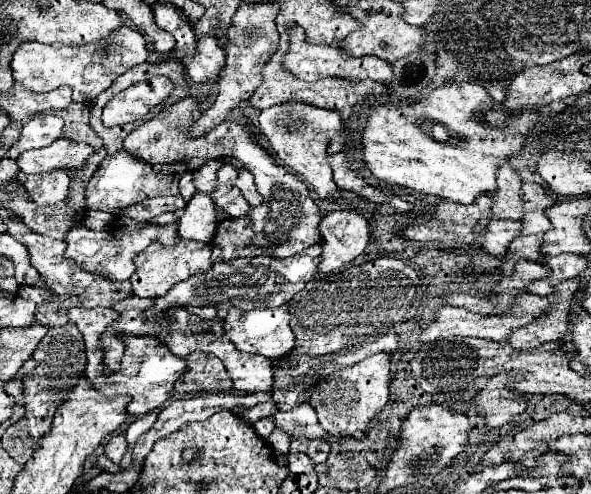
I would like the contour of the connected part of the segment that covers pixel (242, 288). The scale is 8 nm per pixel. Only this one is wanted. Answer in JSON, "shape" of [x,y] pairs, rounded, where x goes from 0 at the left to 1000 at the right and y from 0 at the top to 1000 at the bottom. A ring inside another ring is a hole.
{"shape":[[[541,492],[514,504],[511,512],[484,524],[464,524],[453,516],[440,520],[406,520],[382,532],[362,532],[362,540],[352,553],[338,553],[332,561],[321,561],[311,573],[294,577],[277,601],[264,605],[264,617],[250,626],[247,646],[261,654],[288,654],[291,646],[277,642],[288,613],[298,613],[305,621],[311,617],[332,617],[332,621],[403,621],[413,630],[426,630],[437,621],[474,621],[487,613],[514,577],[531,561],[541,532]]]}

